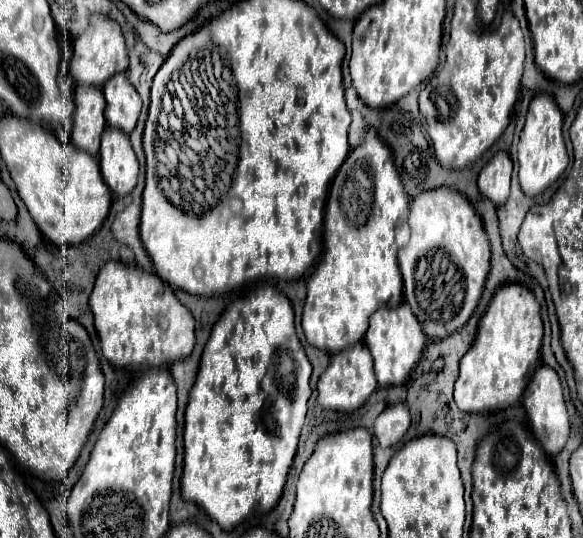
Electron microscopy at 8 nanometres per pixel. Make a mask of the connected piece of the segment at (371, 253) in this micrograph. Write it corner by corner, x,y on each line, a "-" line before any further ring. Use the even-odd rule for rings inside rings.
369,129
365,141
355,147
339,167
325,209
323,257
307,279
303,331
313,347
337,353
345,345
363,339
369,317
381,307
401,303
403,281
397,251
409,241
409,197
403,191
399,171
389,147

